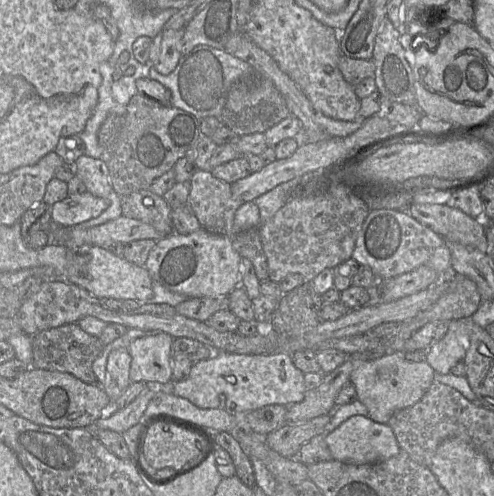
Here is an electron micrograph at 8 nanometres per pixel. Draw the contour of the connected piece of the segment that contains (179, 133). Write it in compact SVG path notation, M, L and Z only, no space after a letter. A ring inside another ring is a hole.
M136 94L127 105L117 142L104 151L101 160L107 163L114 191L119 196L124 196L140 190L149 190L157 178L173 169L177 161L190 149L197 147L202 136L204 135L201 132L200 120L193 114L179 108L165 107L142 94Z

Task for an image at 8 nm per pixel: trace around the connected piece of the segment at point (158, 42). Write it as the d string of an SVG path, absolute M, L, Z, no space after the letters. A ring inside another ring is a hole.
M185 29L162 30L153 38L149 64L160 74L170 74L182 56L181 47Z

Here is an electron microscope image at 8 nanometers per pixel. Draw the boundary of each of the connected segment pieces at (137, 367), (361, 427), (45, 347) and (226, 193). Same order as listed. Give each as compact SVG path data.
M156 333L133 340L128 351L131 356L130 381L168 384L173 381L171 347L174 338Z
M352 416L324 437L333 460L354 465L382 462L400 452L399 444L391 427L387 423L375 422L369 416Z
M77 323L51 328L32 336L31 368L70 373L87 384L96 384L97 378L92 366L103 348L99 337L86 333Z
M197 170L190 180L189 205L199 220L201 227L208 232L233 237L234 216L244 202L232 196L231 184L217 179L211 171Z

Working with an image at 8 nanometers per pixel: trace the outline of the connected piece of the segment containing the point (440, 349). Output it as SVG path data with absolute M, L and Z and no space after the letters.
M462 318L451 320L445 336L434 341L426 350L426 362L439 374L449 374L451 368L458 362L463 361L470 347L471 319Z

